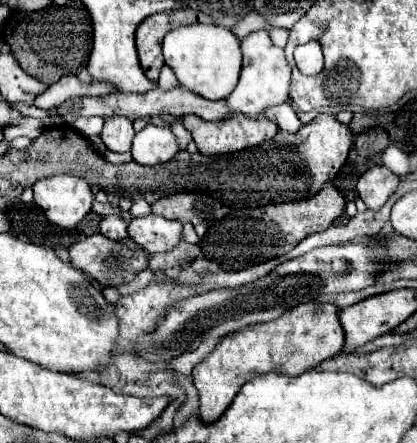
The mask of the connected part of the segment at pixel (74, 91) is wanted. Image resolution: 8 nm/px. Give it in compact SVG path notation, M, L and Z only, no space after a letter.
M64 75L60 81L52 83L44 93L40 93L34 99L34 107L38 109L52 109L52 107L60 107L64 101L72 99L72 97L80 97L80 95L104 95L110 93L112 85L106 83L80 83L76 77L72 75Z

